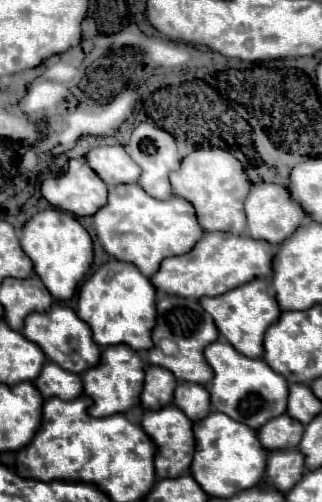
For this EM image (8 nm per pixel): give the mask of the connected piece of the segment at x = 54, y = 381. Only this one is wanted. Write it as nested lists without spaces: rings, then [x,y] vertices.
[[[46,362],[40,376],[34,380],[36,388],[42,392],[44,398],[62,398],[74,400],[82,394],[82,378],[80,374],[68,372],[54,362]]]

